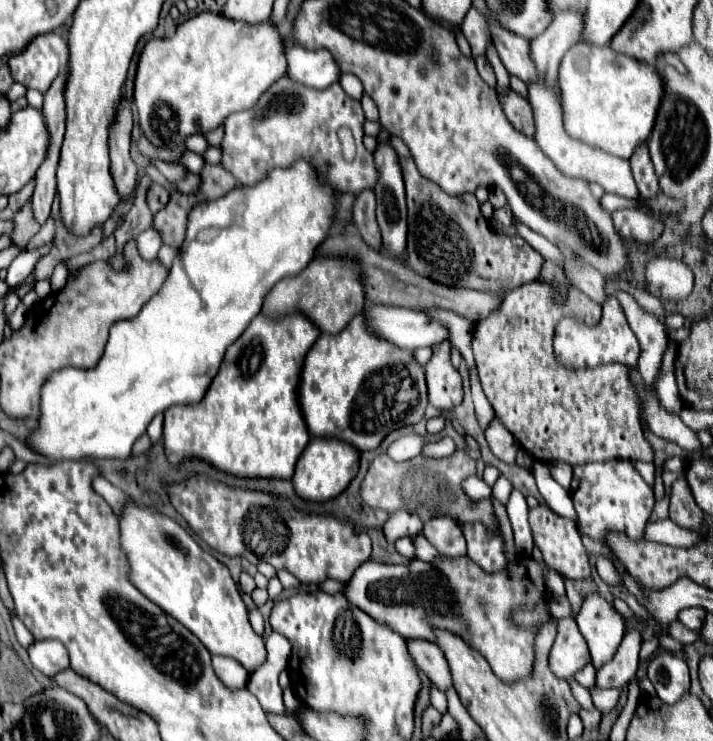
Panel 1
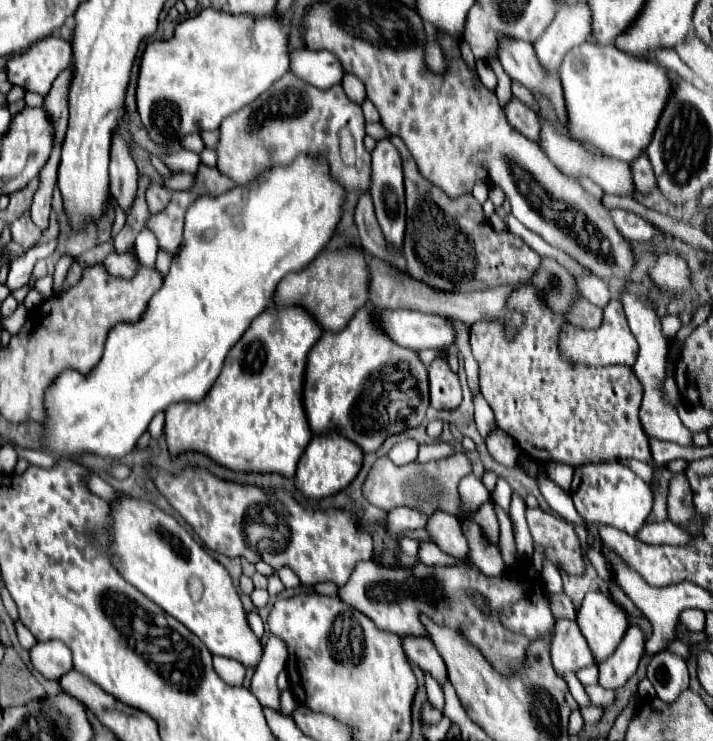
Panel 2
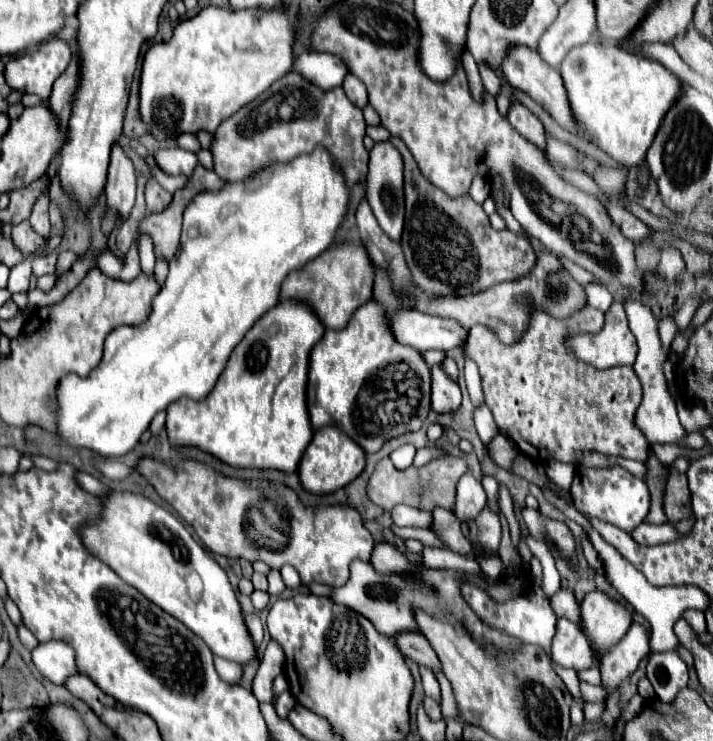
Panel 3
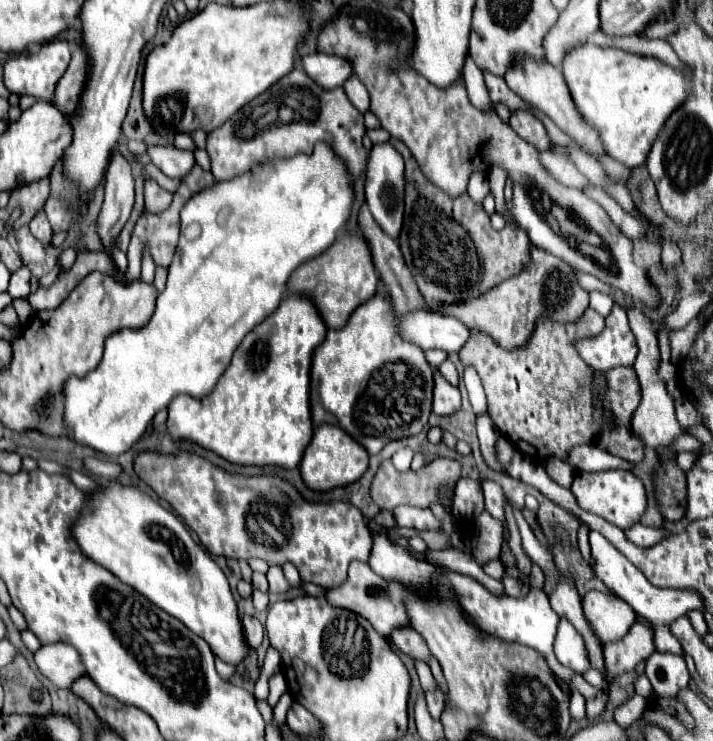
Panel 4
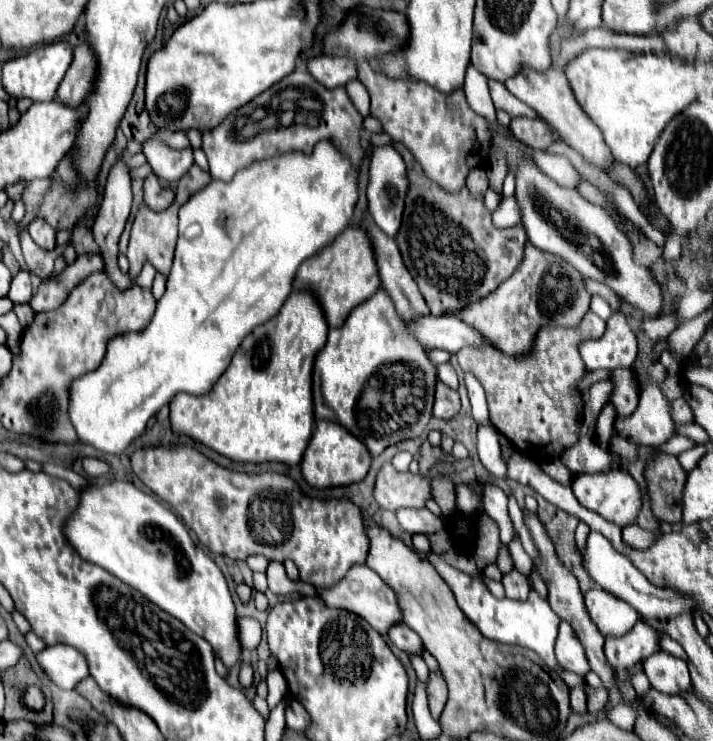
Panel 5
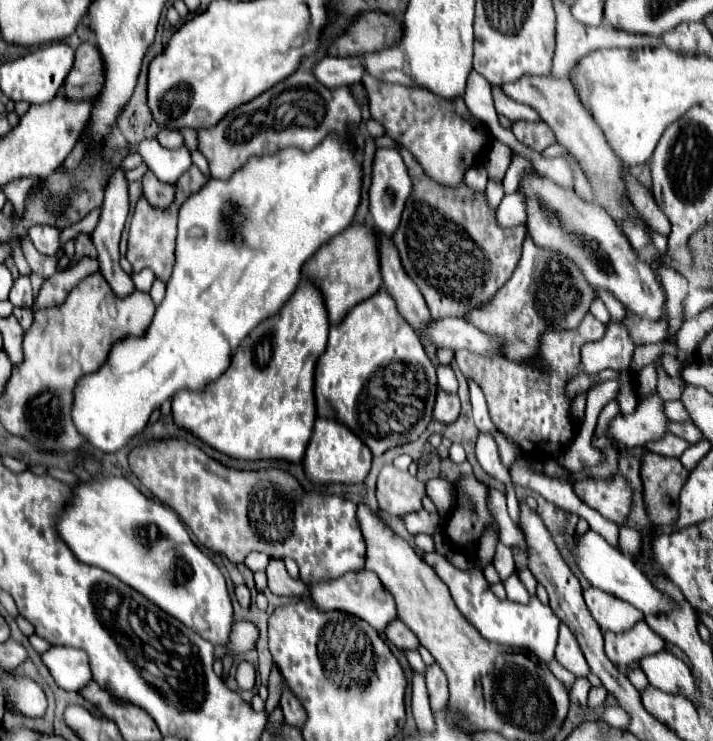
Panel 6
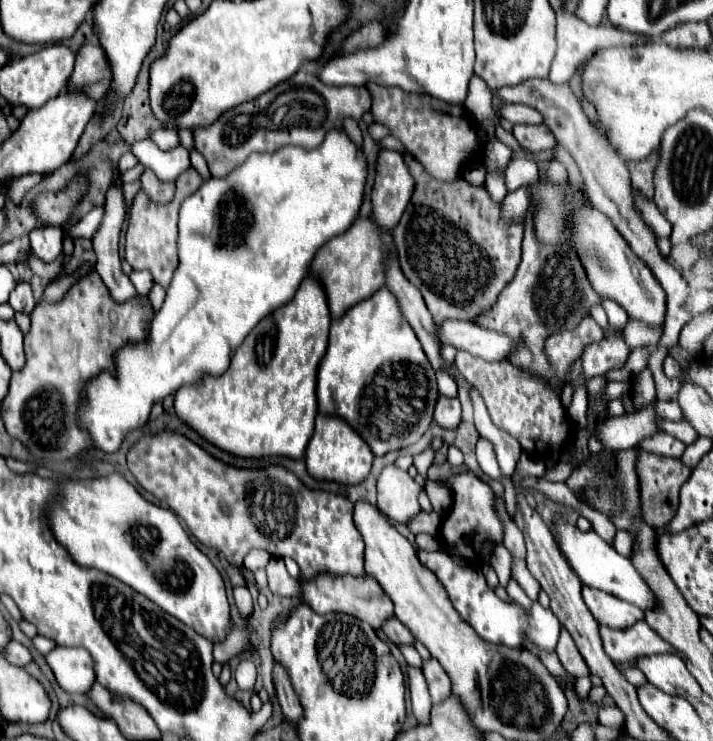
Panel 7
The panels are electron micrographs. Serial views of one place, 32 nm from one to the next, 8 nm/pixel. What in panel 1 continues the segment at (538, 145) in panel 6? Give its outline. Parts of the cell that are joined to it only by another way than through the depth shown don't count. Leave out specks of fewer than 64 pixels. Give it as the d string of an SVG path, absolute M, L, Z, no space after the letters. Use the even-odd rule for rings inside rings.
M512 90L506 96L500 96L500 104L502 104L502 110L504 110L508 122L524 136L534 138L536 124L534 124L534 114L532 114L530 104Z

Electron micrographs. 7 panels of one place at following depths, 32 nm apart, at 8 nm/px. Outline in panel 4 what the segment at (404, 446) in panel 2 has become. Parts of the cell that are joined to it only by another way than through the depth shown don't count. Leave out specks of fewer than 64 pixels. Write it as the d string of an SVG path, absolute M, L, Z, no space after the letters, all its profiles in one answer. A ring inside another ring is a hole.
M404 448L404 450L398 450L398 452L392 456L392 464L394 464L398 470L408 470L412 458L414 458L414 452L412 452L410 448Z

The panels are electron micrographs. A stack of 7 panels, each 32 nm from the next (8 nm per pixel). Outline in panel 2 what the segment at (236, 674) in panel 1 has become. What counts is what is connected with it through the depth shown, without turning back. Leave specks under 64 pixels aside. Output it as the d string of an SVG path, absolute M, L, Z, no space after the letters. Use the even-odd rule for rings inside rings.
M214 656L214 670L216 674L232 686L240 686L244 680L244 666L236 660L230 658L222 658L222 656Z

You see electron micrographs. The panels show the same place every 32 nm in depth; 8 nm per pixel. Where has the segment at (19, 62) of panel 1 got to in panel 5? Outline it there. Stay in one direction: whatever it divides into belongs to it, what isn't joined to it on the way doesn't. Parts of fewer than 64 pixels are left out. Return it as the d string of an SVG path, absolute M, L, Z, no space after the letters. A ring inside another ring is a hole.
M58 40L48 46L36 48L26 56L8 60L2 64L2 86L8 92L8 96L20 100L20 98L30 98L32 102L48 102L56 98L56 90L60 86L60 80L64 78L66 70L70 68L72 62L72 48L68 42Z

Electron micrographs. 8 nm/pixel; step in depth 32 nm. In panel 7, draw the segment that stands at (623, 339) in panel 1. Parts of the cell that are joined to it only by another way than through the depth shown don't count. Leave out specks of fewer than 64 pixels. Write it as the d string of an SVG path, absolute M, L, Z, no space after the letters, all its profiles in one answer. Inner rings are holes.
M610 332L604 340L594 342L582 352L582 374L586 378L606 374L612 368L622 368L628 358L628 346L620 338L620 332Z

